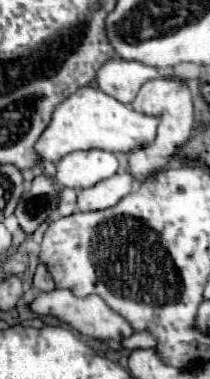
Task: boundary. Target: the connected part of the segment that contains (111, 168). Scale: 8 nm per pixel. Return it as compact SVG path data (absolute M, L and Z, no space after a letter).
M76 151L56 163L56 179L62 187L88 189L118 171L118 159L110 151Z

